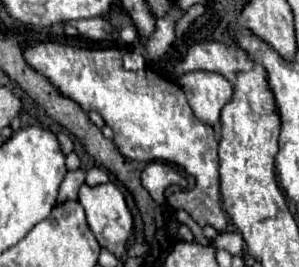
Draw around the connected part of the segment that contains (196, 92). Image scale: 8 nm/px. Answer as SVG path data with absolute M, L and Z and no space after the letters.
M186 72L178 80L178 86L186 94L198 120L216 126L222 106L232 96L232 86L220 74L214 72Z

